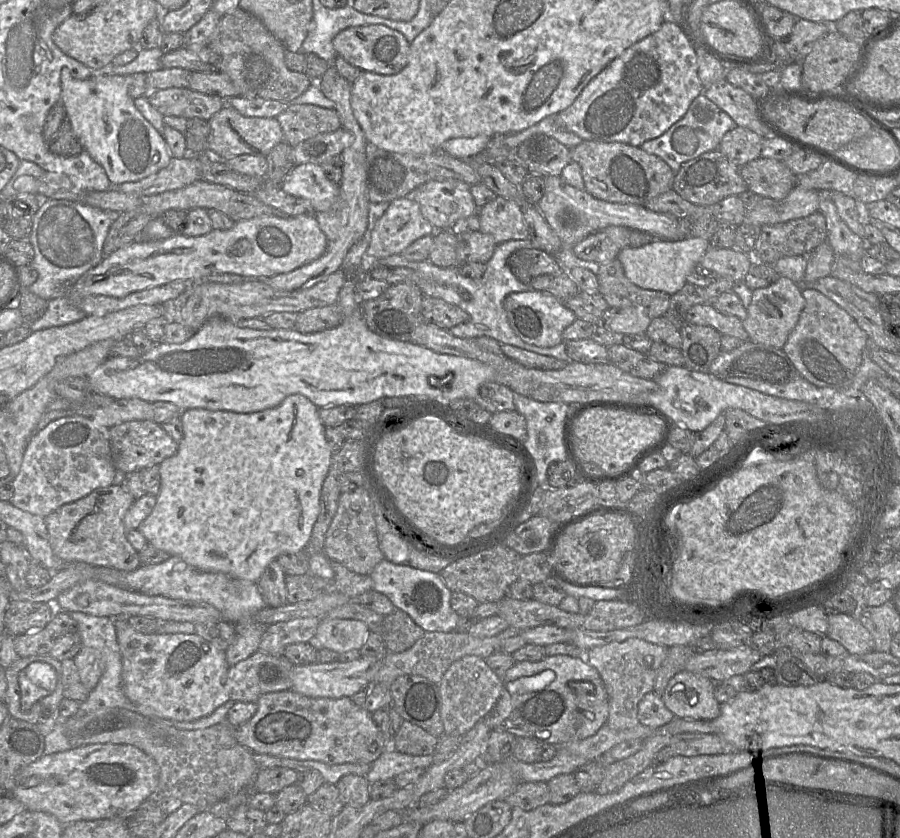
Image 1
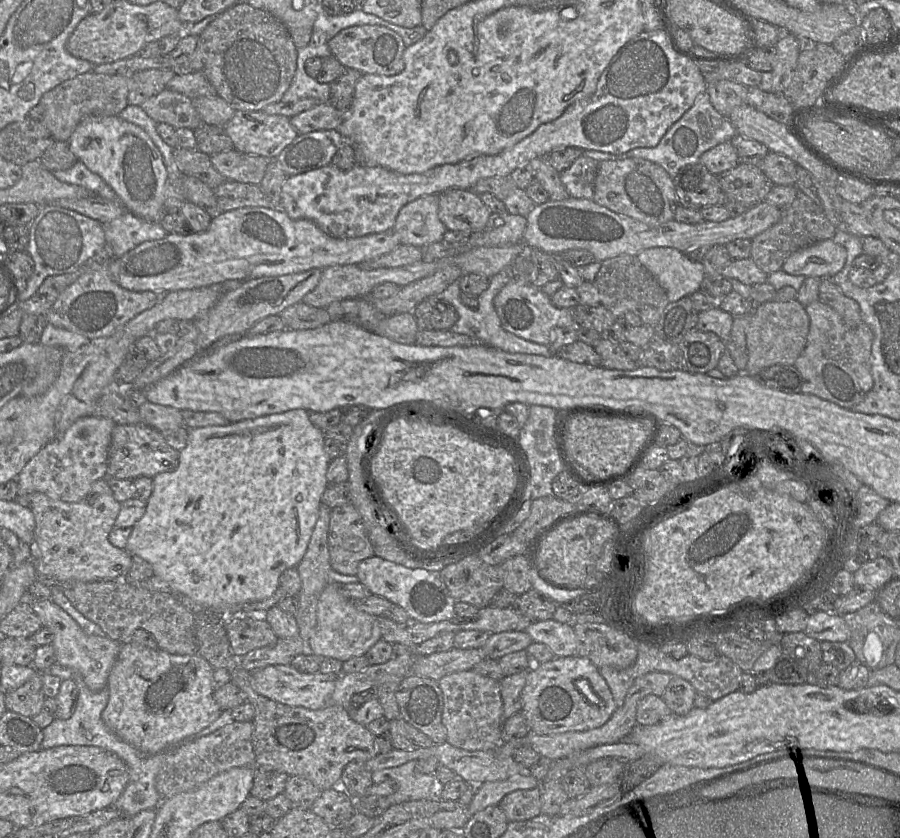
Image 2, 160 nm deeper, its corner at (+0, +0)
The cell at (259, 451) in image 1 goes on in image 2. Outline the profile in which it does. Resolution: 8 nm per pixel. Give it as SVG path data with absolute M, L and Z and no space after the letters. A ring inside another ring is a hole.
M292 409L224 426L190 429L187 445L179 451L179 462L175 469L153 478L153 490L146 503L146 511L132 527L125 549L132 556L139 556L149 562L154 576L207 610L231 612L241 604L271 597L279 588L281 574L288 568L297 567L301 562L319 517L321 497L328 487L326 473L331 461L325 452L324 440L324 432L312 424L304 409Z

